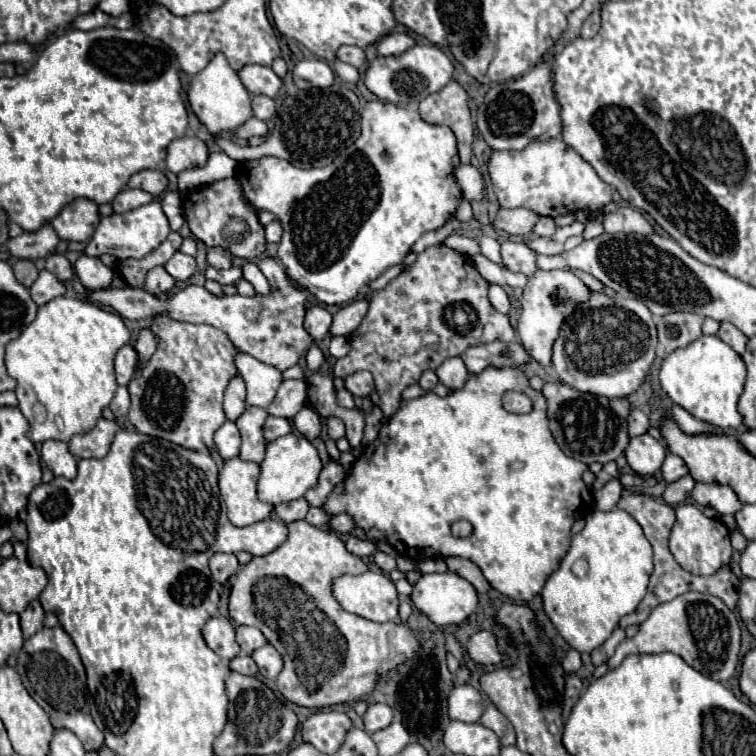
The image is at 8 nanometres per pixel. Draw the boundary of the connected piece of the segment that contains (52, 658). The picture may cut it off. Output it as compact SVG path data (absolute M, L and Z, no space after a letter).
M62 626L42 628L32 638L28 638L18 654L16 670L22 676L24 688L30 696L46 710L54 728L68 728L72 730L86 750L98 750L104 744L102 732L96 728L90 706L86 698L86 672L80 662L78 650L72 638L64 632Z

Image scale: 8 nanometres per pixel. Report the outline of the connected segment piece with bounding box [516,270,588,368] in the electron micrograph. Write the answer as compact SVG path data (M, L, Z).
M536 270L528 276L528 284L522 290L522 312L518 314L518 328L516 334L524 344L524 350L544 368L552 366L552 344L558 338L560 326L564 322L566 312L574 312L580 302L588 300L588 288L570 272L566 270Z

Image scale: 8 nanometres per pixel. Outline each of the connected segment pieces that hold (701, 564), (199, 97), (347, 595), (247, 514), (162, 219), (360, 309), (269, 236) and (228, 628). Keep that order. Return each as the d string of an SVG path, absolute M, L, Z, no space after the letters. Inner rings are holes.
M680 504L676 508L676 522L670 532L670 552L676 562L696 576L710 576L716 574L720 568L732 562L732 546L730 546L730 532L728 528L714 518L708 518L698 506L694 504Z
M218 52L204 70L200 70L196 76L192 76L190 88L188 88L188 102L192 112L198 116L198 120L214 134L224 130L236 130L240 124L244 124L252 116L250 108L250 96L240 82L236 70L228 64L222 52Z
M364 572L360 576L344 576L356 584L356 592L340 592L344 610L358 614L372 622L398 620L398 592L388 576L382 572Z
M240 458L226 460L220 470L218 486L234 526L250 526L266 520L272 512L272 506L256 496L258 474L260 466L256 462L244 462Z
M154 200L146 206L140 206L140 208L122 212L122 214L110 214L110 216L102 218L94 236L92 236L92 240L84 248L84 254L86 256L110 254L110 256L116 256L120 260L124 260L124 258L142 258L148 252L152 252L168 236L168 232L170 232L170 226L168 226L166 214L162 212L160 202Z
M354 300L354 302L344 304L332 318L330 334L332 336L350 336L362 322L366 310L368 310L366 300Z
M270 222L268 226L266 226L266 242L268 244L272 244L272 242L280 242L280 236L282 236L282 226L280 226L280 222Z
M224 616L210 618L202 630L202 636L208 648L214 650L224 662L232 660L240 652L240 646L236 644L236 638L234 638L234 626Z

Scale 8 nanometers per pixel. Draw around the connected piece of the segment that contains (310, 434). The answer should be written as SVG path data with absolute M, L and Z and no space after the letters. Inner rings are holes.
M304 406L304 408L292 418L292 424L294 424L296 430L298 430L300 434L304 434L308 440L320 436L320 432L322 432L320 416L318 416L312 408L308 408L308 406Z

